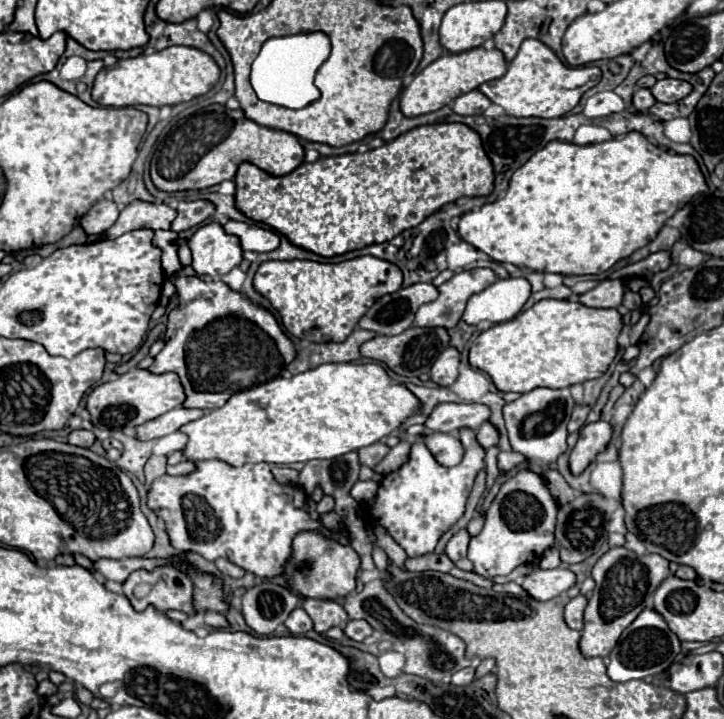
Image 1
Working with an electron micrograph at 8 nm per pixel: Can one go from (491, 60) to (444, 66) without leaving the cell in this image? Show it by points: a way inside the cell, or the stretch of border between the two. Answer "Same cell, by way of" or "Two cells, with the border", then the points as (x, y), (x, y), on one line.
Same cell, by way of (485, 62), (471, 66)

